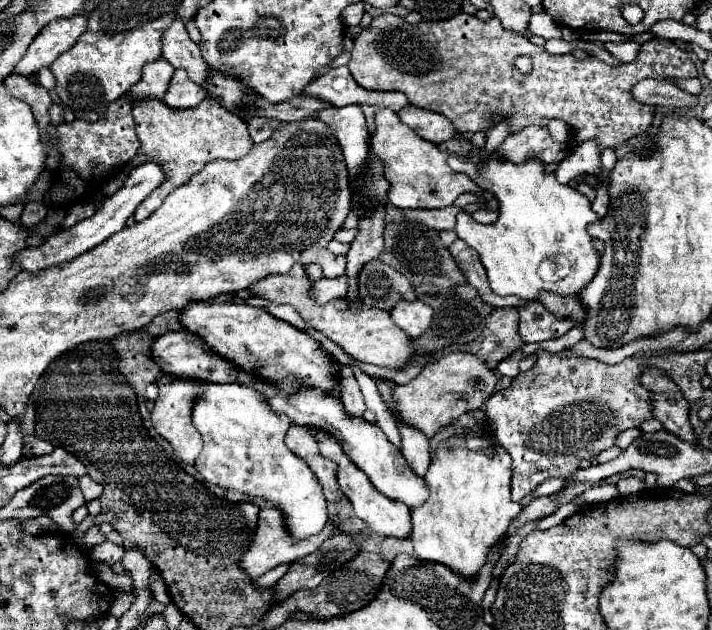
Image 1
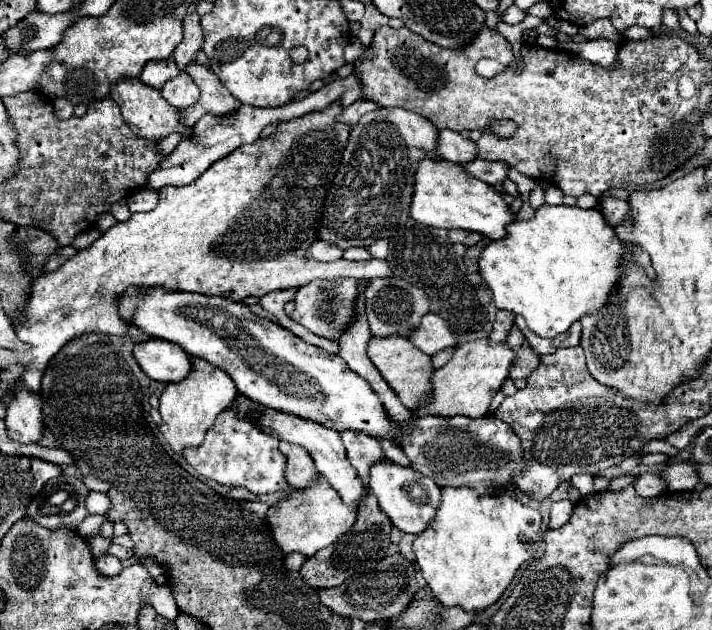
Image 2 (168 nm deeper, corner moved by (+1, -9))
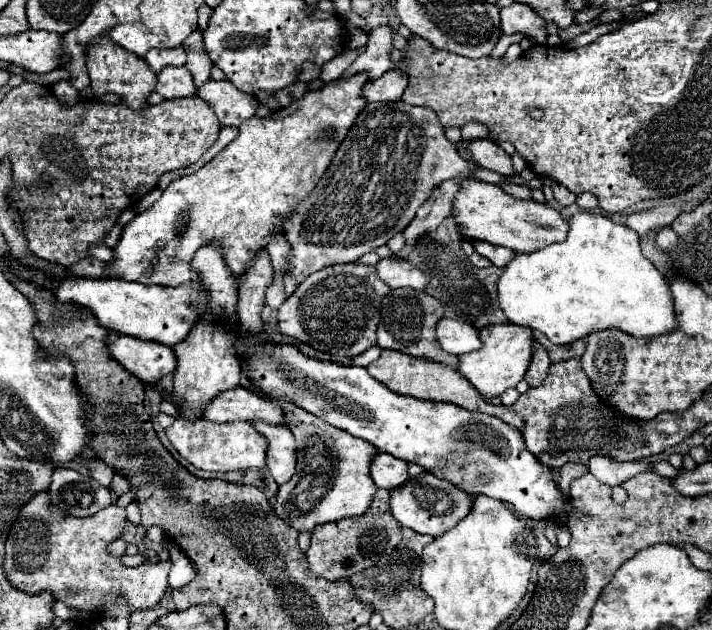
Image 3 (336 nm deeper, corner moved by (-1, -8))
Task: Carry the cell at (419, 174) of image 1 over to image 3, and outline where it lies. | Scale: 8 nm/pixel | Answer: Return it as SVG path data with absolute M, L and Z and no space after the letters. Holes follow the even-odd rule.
M466 179L462 189L454 197L454 221L460 227L462 235L476 237L480 241L488 241L492 245L502 245L514 249L516 253L534 253L550 243L560 243L568 235L568 221L546 203L522 201L504 193L498 185L480 183L474 179Z

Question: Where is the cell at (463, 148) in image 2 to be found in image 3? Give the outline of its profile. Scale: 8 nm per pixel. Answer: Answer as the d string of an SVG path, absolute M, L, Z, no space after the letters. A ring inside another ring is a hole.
M476 139L472 143L466 145L474 157L474 161L480 167L486 167L490 171L496 171L504 177L514 177L514 169L512 169L512 159L508 157L508 153L494 141L490 139Z

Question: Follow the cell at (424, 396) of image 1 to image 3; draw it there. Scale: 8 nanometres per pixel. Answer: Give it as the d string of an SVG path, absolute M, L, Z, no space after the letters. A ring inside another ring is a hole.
M502 323L502 325L488 325L486 329L480 331L482 339L482 349L474 353L460 355L460 365L458 371L480 391L482 397L492 397L500 395L504 389L516 387L518 381L522 381L526 367L532 361L532 329L518 327L514 323Z

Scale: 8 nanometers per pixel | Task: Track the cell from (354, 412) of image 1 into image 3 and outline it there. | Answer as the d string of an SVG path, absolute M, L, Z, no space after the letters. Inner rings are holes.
M376 453L372 457L370 473L372 473L374 483L378 487L386 487L386 489L394 489L396 485L404 485L410 479L408 463L396 459L396 457L390 457L386 453Z

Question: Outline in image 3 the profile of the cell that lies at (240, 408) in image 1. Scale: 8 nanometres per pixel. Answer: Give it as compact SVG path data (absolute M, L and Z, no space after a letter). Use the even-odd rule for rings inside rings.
M178 417L168 429L166 437L174 445L174 449L190 461L196 469L204 471L244 471L250 467L266 465L266 439L250 425L250 423L212 423L212 421L186 421Z

